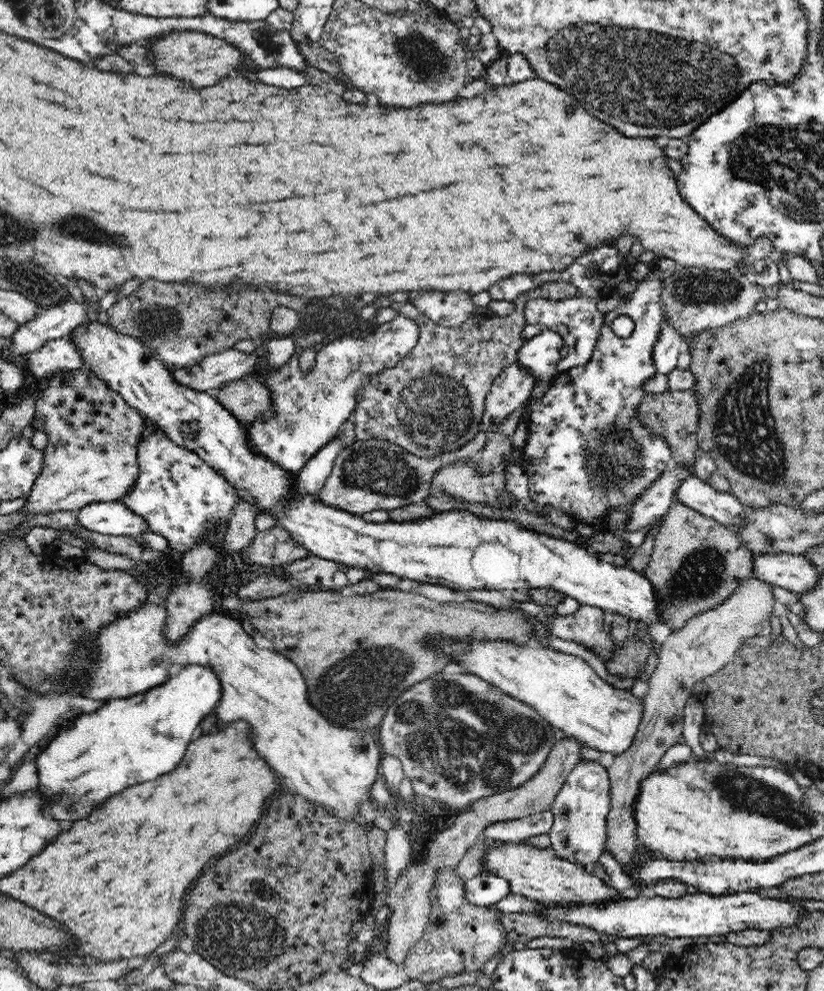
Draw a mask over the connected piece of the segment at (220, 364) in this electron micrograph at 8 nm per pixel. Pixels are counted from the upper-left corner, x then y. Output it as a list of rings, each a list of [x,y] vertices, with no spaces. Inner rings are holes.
[[[235,348],[205,356],[198,364],[171,370],[180,384],[197,391],[212,392],[231,380],[242,379],[258,364],[256,351],[242,353]]]

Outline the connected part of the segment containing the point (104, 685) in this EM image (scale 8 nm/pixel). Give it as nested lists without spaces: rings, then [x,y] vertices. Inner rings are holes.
[[[148,600],[141,610],[121,617],[105,628],[96,641],[100,660],[94,662],[94,676],[90,676],[90,680],[84,684],[86,688],[90,688],[86,696],[106,701],[123,699],[164,684],[169,679],[169,669],[174,664],[181,664],[182,667],[188,664],[213,666],[223,685],[223,696],[213,712],[217,720],[214,730],[224,728],[224,724],[232,724],[232,720],[246,720],[252,726],[250,738],[254,750],[272,768],[276,768],[276,772],[290,780],[294,793],[302,795],[317,806],[326,806],[338,818],[356,816],[358,804],[370,800],[370,786],[378,778],[378,764],[381,764],[383,758],[374,736],[363,729],[356,730],[335,724],[335,721],[324,716],[310,703],[306,682],[295,664],[279,656],[276,651],[258,648],[253,638],[242,630],[242,621],[234,614],[218,612],[216,615],[208,615],[196,623],[195,630],[178,644],[165,642],[162,637],[163,622],[166,618],[164,604],[164,600]]]

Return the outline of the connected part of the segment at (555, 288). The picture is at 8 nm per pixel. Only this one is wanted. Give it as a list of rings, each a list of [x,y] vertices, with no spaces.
[[[550,281],[518,295],[513,300],[514,310],[508,316],[478,311],[456,328],[446,328],[419,314],[419,339],[406,358],[392,368],[370,373],[368,384],[360,392],[353,416],[355,436],[360,440],[380,439],[400,445],[406,452],[420,458],[438,458],[438,455],[459,450],[479,434],[482,428],[484,406],[494,379],[504,368],[517,362],[516,355],[527,339],[522,339],[522,330],[527,324],[526,304],[532,299],[570,299],[580,295],[579,289],[568,281]]]

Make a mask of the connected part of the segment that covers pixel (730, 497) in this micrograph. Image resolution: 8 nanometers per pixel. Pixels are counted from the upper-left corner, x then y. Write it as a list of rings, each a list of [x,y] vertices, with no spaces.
[[[694,474],[681,480],[675,490],[675,500],[682,500],[684,504],[723,525],[743,525],[745,521],[743,512],[746,507],[732,492],[718,492]]]

